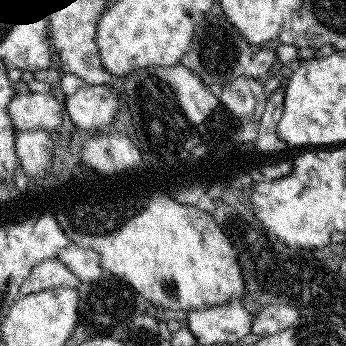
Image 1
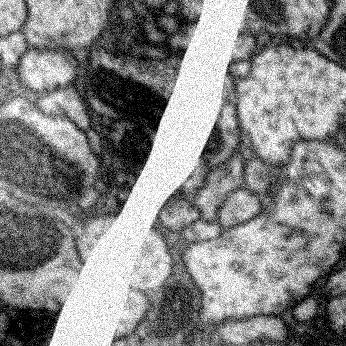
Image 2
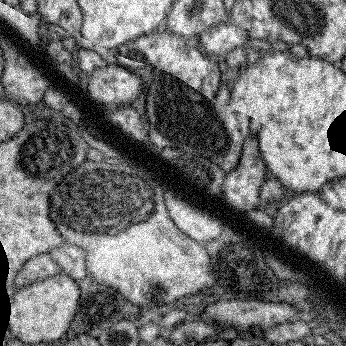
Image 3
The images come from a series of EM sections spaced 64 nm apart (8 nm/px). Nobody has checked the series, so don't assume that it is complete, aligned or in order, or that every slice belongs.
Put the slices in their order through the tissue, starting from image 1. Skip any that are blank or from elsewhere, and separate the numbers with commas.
1, 3, 2

